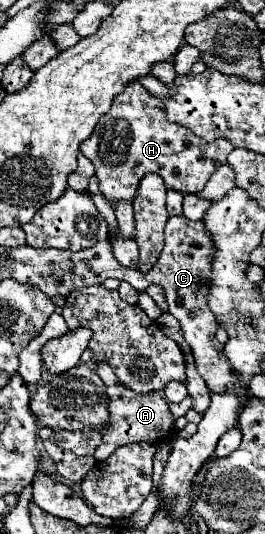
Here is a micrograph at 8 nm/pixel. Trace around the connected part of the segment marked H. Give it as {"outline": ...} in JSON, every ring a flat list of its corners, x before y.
{"outline":[[130,81,124,85,124,93,114,97,110,111,98,119,94,133,82,141,80,151,96,167,100,189,112,205,116,201,134,199,140,179,156,171,166,179,166,187,184,195,198,193,210,179,210,173,214,173,218,165,224,165,234,149,226,139,208,143,194,137,194,133,168,121,164,110,165,101,154,95,150,97,140,81]]}

